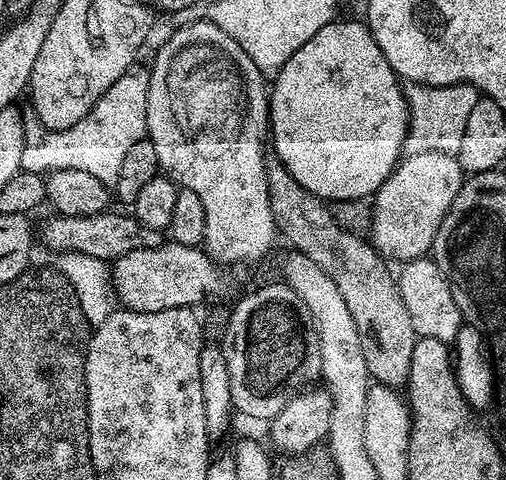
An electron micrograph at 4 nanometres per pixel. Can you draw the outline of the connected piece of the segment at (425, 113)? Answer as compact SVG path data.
M470 83L450 85L408 84L405 89L407 98L407 140L405 149L412 153L449 153L458 154L461 139L465 136L465 123L477 100L477 90Z

